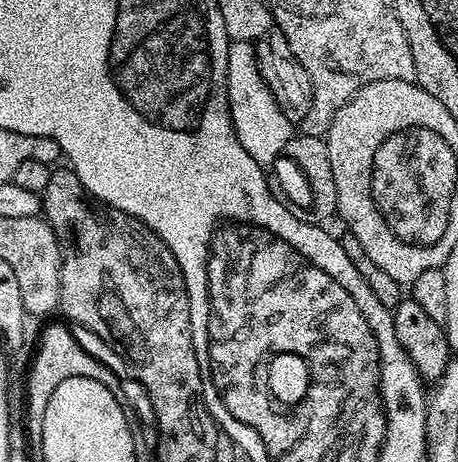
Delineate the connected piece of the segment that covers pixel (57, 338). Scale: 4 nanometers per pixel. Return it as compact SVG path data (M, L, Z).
M66 323L63 324L51 324L39 336L39 349L35 352L35 361L31 364L31 373L27 376L27 388L25 387L25 412L31 416L45 412L53 390L57 390L57 386L65 382L65 378L93 378L93 382L101 382L105 390L113 393L120 391L118 378L97 357L90 356L79 345L78 338L70 332L72 329Z

